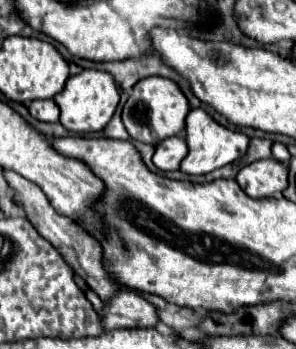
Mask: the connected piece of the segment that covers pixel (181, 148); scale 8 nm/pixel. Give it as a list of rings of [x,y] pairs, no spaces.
[[[176,135],[176,137],[168,137],[156,145],[156,153],[154,153],[152,161],[162,171],[176,171],[186,153],[188,153],[186,141]]]

